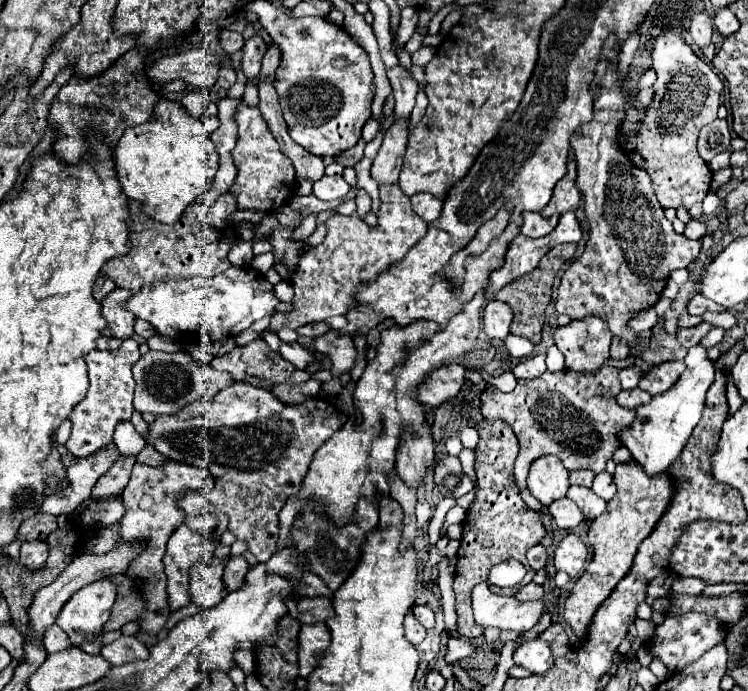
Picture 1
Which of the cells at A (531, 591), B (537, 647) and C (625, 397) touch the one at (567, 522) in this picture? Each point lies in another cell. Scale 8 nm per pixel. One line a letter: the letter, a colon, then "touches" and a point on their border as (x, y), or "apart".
A: apart
B: apart
C: apart

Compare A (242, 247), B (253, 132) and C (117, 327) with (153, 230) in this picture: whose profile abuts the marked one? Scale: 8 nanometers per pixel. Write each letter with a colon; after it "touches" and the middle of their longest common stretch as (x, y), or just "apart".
A: touches (229, 250)
B: touches (233, 198)
C: touches (124, 288)

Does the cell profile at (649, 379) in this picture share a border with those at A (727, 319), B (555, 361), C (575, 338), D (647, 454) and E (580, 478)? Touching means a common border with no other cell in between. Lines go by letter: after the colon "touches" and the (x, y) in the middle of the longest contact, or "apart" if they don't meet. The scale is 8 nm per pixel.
A: apart
B: apart
C: apart
D: touches (674, 382)
E: apart

